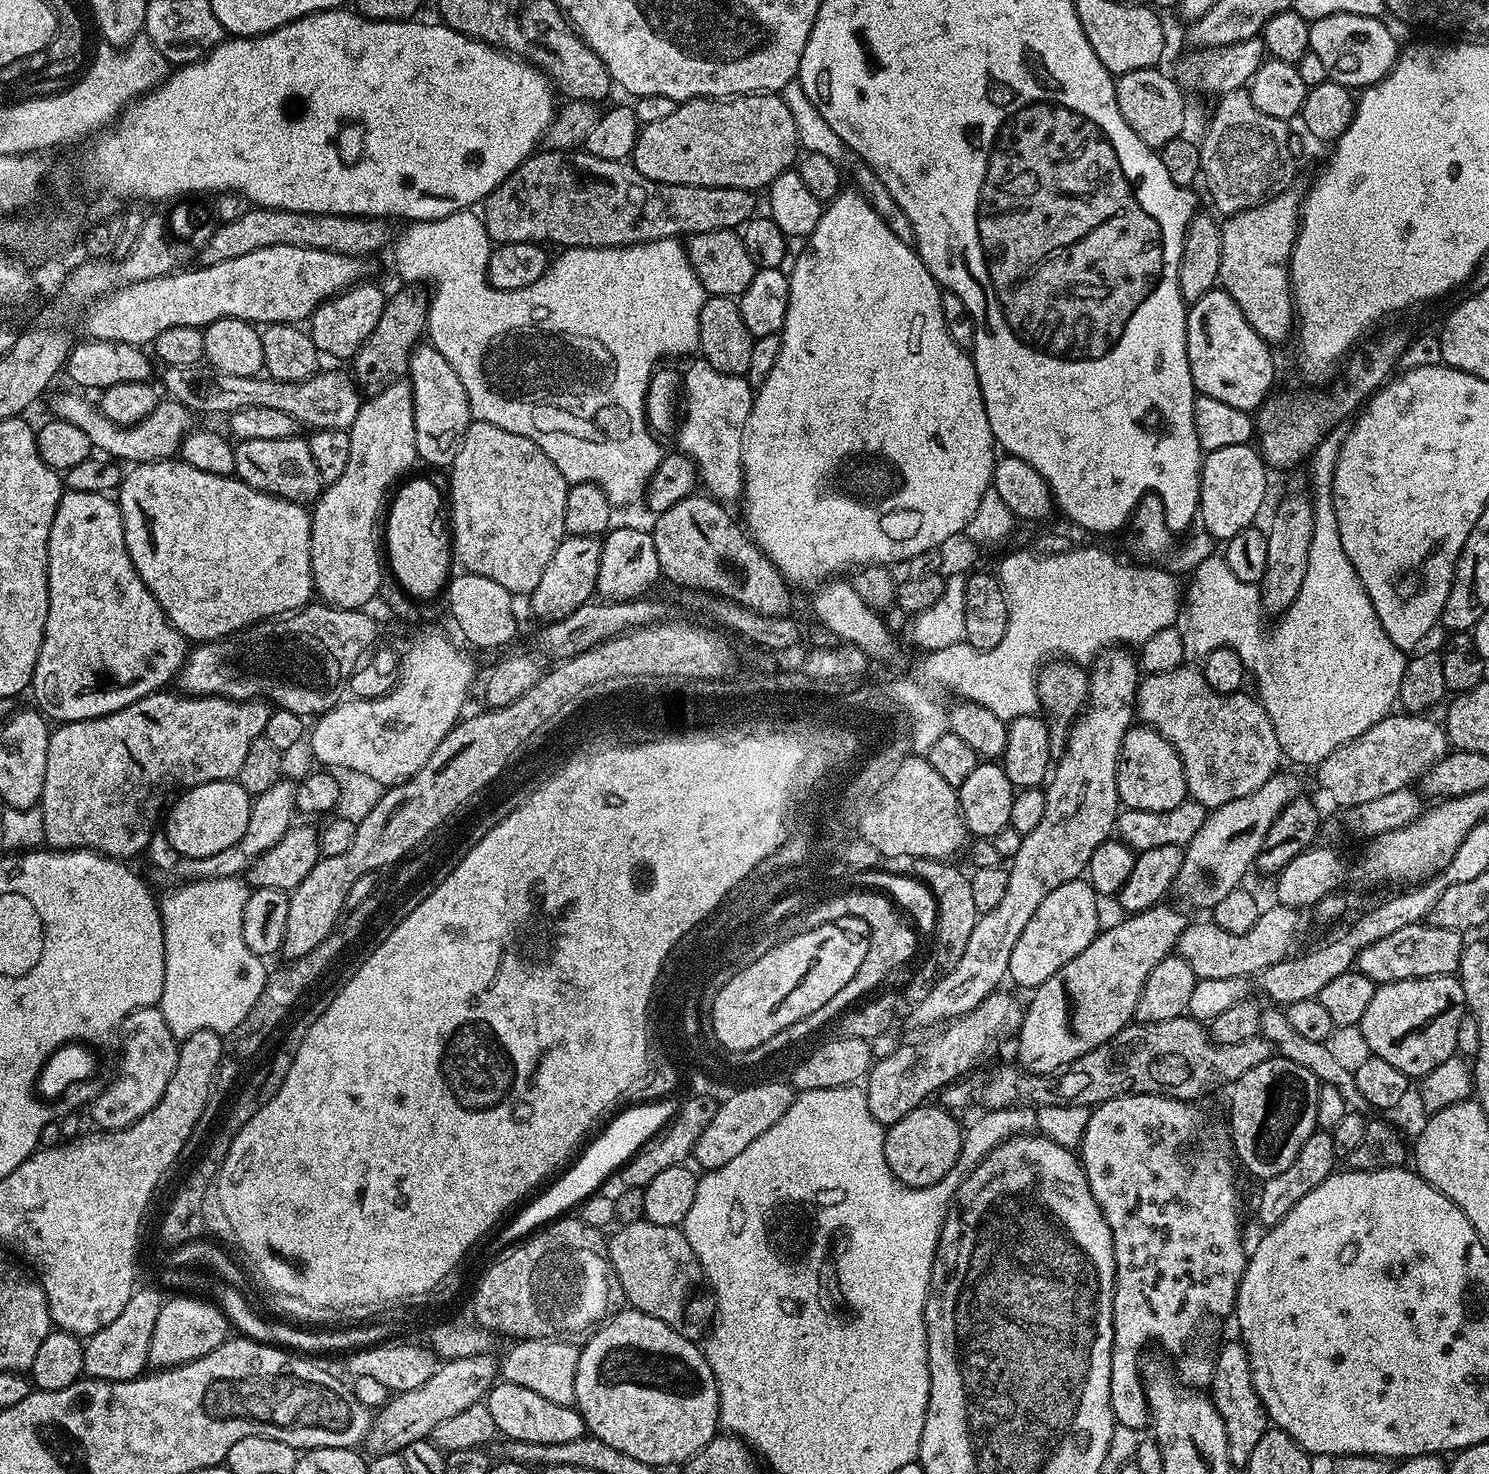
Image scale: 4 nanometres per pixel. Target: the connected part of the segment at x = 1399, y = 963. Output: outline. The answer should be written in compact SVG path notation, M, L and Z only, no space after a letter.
M1430 922L1408 925L1366 946L1357 954L1355 971L1366 974L1377 986L1403 980L1417 980L1431 976L1450 976L1459 969L1465 937L1454 930L1434 926Z

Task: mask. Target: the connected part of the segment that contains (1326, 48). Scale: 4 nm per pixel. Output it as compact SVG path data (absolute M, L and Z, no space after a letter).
M1349 12L1323 16L1308 25L1308 47L1314 54L1318 54L1318 58L1322 58L1329 80L1343 84L1349 90L1363 90L1369 84L1377 84L1396 65L1398 47L1384 22L1375 16L1359 16Z

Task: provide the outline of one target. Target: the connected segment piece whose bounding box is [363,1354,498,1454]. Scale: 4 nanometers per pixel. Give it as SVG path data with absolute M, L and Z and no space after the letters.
M485 1354L445 1360L422 1386L395 1393L373 1419L363 1447L369 1448L369 1453L372 1454L403 1453L404 1448L410 1446L410 1442L429 1439L438 1422L459 1414L466 1410L466 1406L481 1403L487 1397L492 1385L498 1380L498 1360L494 1357L495 1355Z

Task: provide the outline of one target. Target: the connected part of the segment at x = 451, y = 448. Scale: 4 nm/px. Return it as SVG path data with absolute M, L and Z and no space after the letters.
M421 342L413 348L406 376L414 394L414 442L417 457L428 464L437 464L447 469L454 462L462 446L462 438L473 422L470 402L466 398L466 386L462 386L458 374L454 374L454 366L450 366L450 362L446 362L446 358L442 358L442 354L438 354L438 350L428 342Z

